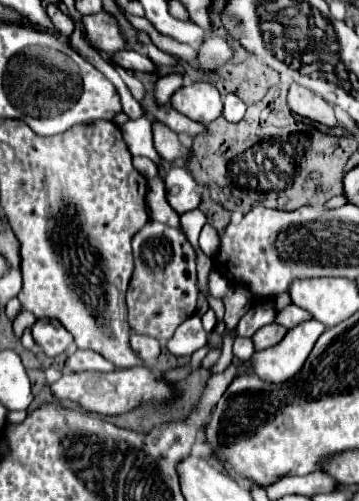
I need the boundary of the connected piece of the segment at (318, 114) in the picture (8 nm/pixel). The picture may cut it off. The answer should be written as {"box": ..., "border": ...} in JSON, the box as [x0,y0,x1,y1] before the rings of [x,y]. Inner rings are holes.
{"box":[287,83,337,127],"border":[[[293,83],[287,95],[287,105],[291,109],[291,113],[297,113],[305,119],[317,121],[321,125],[327,127],[335,127],[337,119],[333,113],[333,107],[325,103],[323,97],[307,91],[307,87],[301,87],[299,83]]]}

